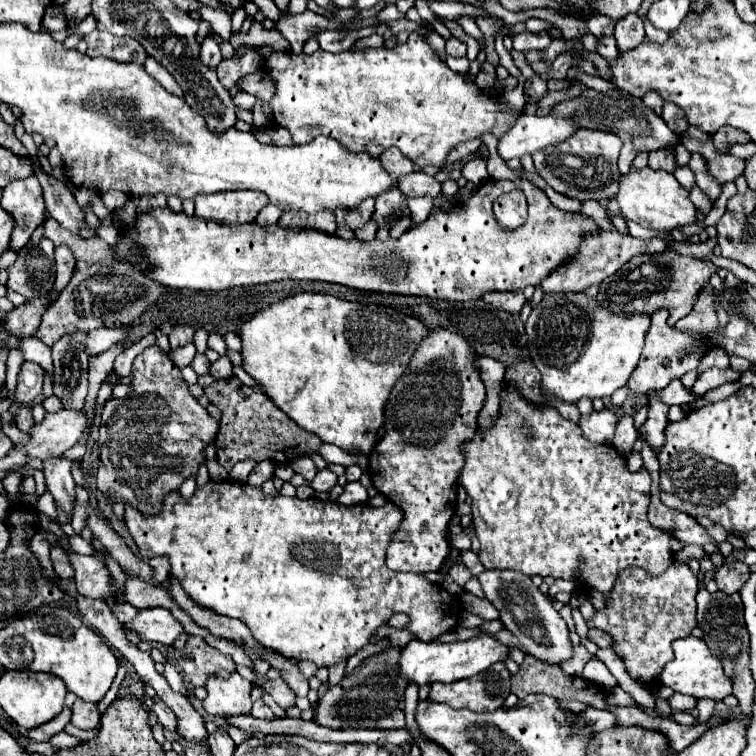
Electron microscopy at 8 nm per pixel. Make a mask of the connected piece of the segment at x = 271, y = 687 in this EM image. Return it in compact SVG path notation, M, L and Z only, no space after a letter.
M256 675L254 687L260 687L260 689L264 689L266 693L270 693L270 695L274 697L274 701L276 701L282 709L294 705L294 697L296 697L296 695L290 691L290 687L284 683L282 677L278 677L278 679L268 679L268 677L264 677L264 675Z

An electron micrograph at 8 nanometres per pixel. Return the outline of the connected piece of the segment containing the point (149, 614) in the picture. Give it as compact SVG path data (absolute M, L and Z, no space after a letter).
M160 607L138 611L138 615L130 621L126 621L124 627L138 633L140 637L144 637L150 643L162 643L166 647L170 647L174 643L174 639L184 631L180 627L180 623L172 617L172 613L168 609L160 609Z

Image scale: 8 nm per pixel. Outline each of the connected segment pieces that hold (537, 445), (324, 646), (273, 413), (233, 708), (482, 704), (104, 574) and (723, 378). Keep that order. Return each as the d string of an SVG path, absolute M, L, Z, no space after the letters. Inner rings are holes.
M502 383L500 411L498 411L498 417L492 423L492 427L480 429L472 439L468 439L468 443L464 443L464 467L458 475L458 483L466 489L466 493L472 499L472 521L476 527L476 537L480 539L478 557L486 569L518 569L526 575L540 575L540 577L552 575L552 577L560 577L560 579L580 579L588 587L594 587L600 593L608 595L608 591L612 589L612 585L616 581L616 575L622 569L642 567L652 575L662 575L668 569L668 565L674 561L674 553L670 549L672 537L666 531L652 527L646 519L646 511L648 511L648 503L650 503L650 475L648 475L648 471L640 469L638 473L630 473L626 469L626 459L614 447L586 441L580 433L580 427L576 427L576 423L564 419L554 407L530 403L510 383ZM580 559L586 559L586 565L582 565Z
M208 481L204 487L198 487L194 491L194 495L190 499L184 499L180 495L180 491L172 491L168 495L164 495L162 499L162 509L156 515L144 515L142 511L138 511L136 507L126 507L124 509L124 525L128 527L132 539L138 545L140 555L152 559L152 557L160 557L166 555L170 561L170 577L176 577L176 581L182 585L184 593L200 607L204 609L212 609L218 615L226 615L232 619L240 619L254 635L254 639L270 651L276 651L288 659L308 659L312 663L316 663L318 667L330 667L338 661L346 661L348 657L352 657L358 649L362 649L370 637L374 635L374 631L382 625L386 625L386 621L394 615L394 613L406 613L410 617L410 623L406 629L410 629L418 639L438 639L442 633L450 631L452 627L456 627L458 623L458 605L454 601L454 597L436 583L430 583L424 579L424 575L420 573L400 573L400 571L390 571L384 563L386 559L386 547L394 535L394 531L398 529L398 525L402 523L402 511L394 505L394 503L386 503L384 507L370 507L370 505L338 505L332 501L322 501L316 497L310 499L298 499L298 497L284 497L284 495L264 495L262 487L254 487L248 483L230 483L230 481Z
M238 377L214 381L212 385L204 387L204 395L222 413L220 431L216 437L216 459L226 469L232 469L234 463L244 459L252 459L256 463L268 459L274 465L288 465L298 457L318 453L322 445L316 435L296 427L296 423L292 423L292 419L288 419L288 415L284 415L284 411L280 411L264 393L244 385Z
M240 673L230 675L228 679L220 679L220 677L208 679L206 691L208 691L208 695L202 701L206 713L210 713L214 717L250 713L252 683L246 681Z
M496 663L474 675L472 679L460 679L456 683L432 683L430 699L446 703L452 709L470 709L476 713L496 711L510 695L510 673L504 663Z
M66 551L66 553L74 569L74 583L80 595L92 599L106 599L112 595L110 573L102 561L98 561L96 557L78 555L74 551Z
M730 367L728 369L708 369L708 371L704 371L698 377L698 381L694 383L694 387L690 391L696 393L696 395L706 395L710 389L716 389L716 387L720 387L724 383L738 381L740 377L742 377L742 373L740 371L734 371Z

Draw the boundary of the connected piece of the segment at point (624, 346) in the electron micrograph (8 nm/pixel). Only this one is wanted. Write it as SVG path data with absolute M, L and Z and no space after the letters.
M580 291L580 293L546 293L544 299L540 301L540 305L536 305L526 321L526 335L528 335L528 343L530 343L530 355L532 355L532 363L538 367L538 371L542 373L542 391L548 393L548 395L554 395L566 403L578 403L582 397L588 397L588 399L596 399L596 397L610 397L616 389L624 387L632 375L632 371L636 369L636 363L640 359L640 353L642 353L642 347L644 347L644 337L648 333L648 327L650 327L650 315L644 315L644 313L624 313L624 315L616 315L616 313L610 313L608 309L600 307L596 297L590 297L586 291Z

